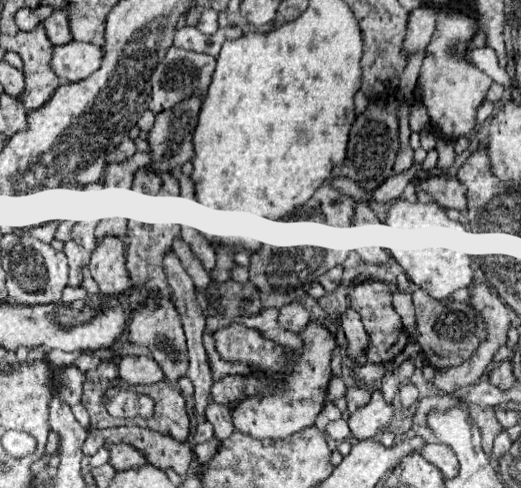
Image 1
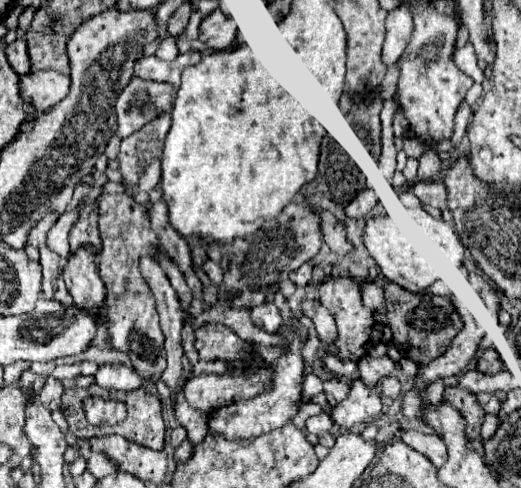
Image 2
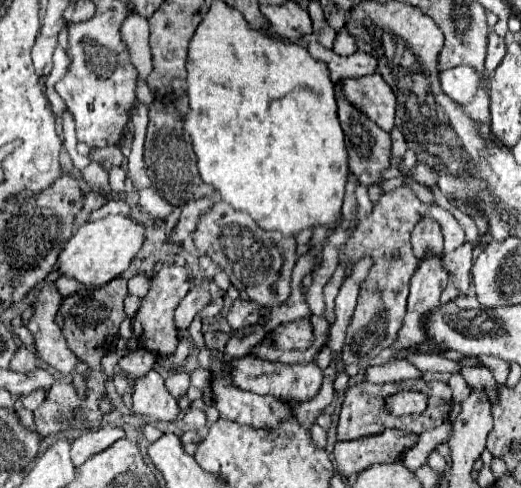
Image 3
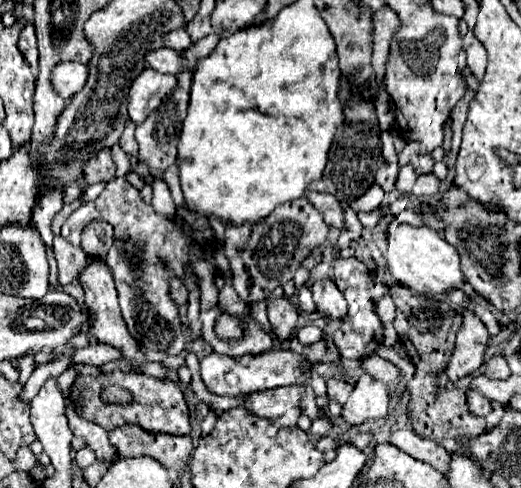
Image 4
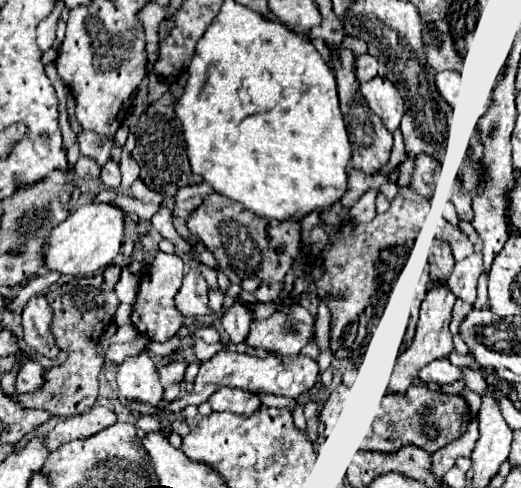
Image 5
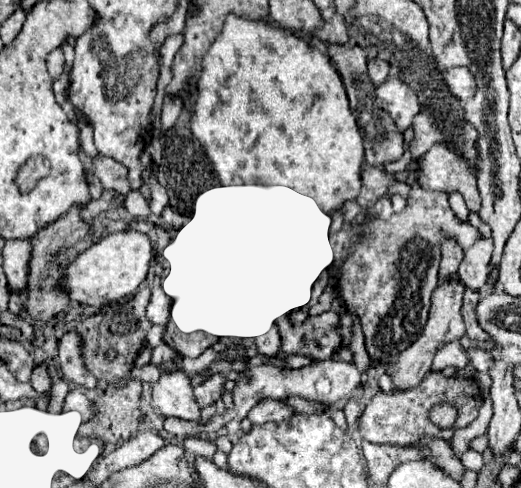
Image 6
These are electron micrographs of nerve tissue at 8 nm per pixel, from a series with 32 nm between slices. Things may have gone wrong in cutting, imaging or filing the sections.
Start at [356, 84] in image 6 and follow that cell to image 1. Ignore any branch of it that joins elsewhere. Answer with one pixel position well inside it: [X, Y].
[169, 142]

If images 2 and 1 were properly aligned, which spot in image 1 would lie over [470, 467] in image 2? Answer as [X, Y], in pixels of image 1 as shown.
[481, 480]

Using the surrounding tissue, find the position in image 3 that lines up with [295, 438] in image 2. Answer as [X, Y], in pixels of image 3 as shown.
[216, 432]

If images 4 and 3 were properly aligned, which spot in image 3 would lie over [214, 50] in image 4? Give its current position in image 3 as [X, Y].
[309, 57]

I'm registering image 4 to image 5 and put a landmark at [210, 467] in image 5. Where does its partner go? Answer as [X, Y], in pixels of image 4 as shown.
[294, 482]

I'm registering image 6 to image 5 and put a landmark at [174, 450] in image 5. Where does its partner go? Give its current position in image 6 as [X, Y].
[220, 466]

